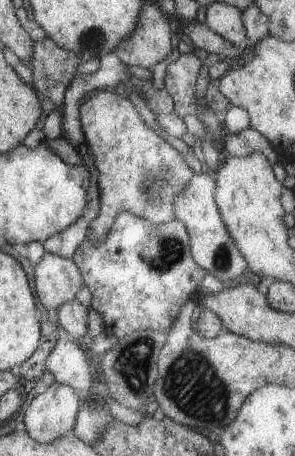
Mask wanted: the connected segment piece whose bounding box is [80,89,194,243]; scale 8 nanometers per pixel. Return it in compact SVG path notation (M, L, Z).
M101 89L83 100L80 113L86 145L94 156L98 170L97 186L100 203L98 215L90 222L86 236L96 243L106 239L121 211L130 212L156 225L173 219L176 196L182 192L189 178L194 174L183 161L183 156L147 127L133 103L130 103L128 98L116 94L115 90Z

